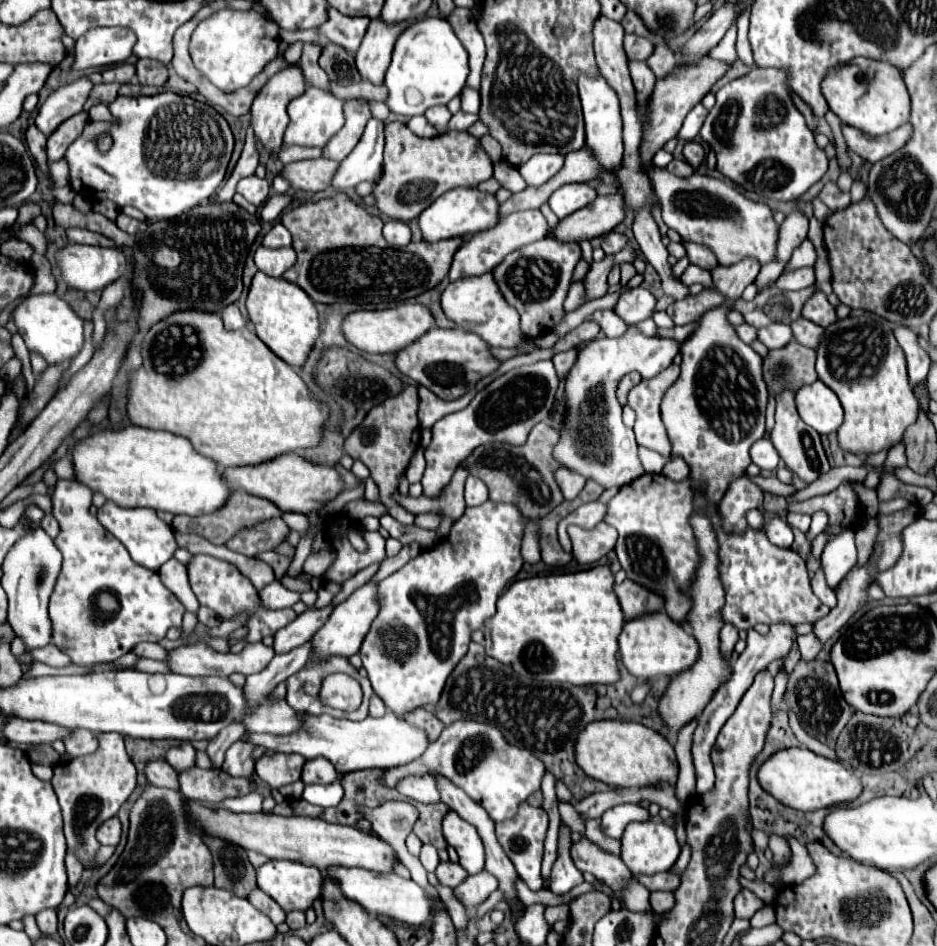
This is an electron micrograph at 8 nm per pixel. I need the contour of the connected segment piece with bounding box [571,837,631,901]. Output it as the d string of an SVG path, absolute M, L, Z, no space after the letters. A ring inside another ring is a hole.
M586 837L572 844L571 857L581 872L593 873L599 881L611 887L621 901L619 891L623 887L623 881L631 877L631 871L623 865L621 857L603 851L599 845L589 843Z

